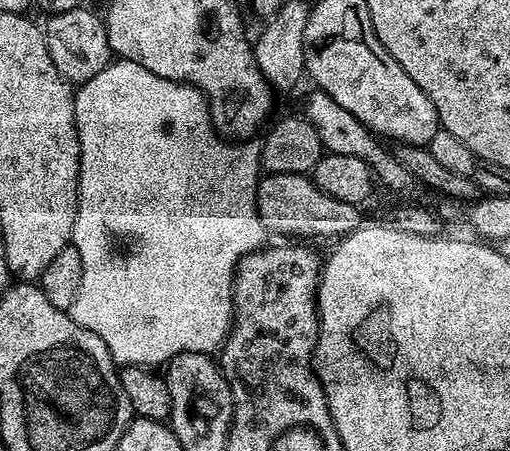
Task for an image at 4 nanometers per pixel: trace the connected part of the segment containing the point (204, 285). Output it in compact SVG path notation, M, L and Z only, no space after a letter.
M116 58L108 63L105 69L101 69L101 73L97 73L97 77L89 77L89 81L78 84L74 96L75 128L79 134L79 204L77 205L77 221L73 221L71 243L81 253L81 289L77 289L77 301L73 301L69 312L73 317L73 321L77 321L77 325L97 333L97 337L101 337L101 341L105 341L112 359L115 360L116 364L123 367L159 369L170 363L173 356L181 355L186 351L196 351L202 355L211 355L218 352L231 331L231 321L235 317L235 306L231 300L233 297L233 285L235 284L235 268L238 267L240 259L244 259L249 253L260 250L269 239L269 234L265 225L261 223L261 217L258 216L257 209L257 191L261 178L260 144L258 142L255 143L255 141L228 141L211 124L211 108L207 102L207 96L202 91L197 90L196 87L190 87L188 83L178 83L172 79L157 77L157 73L149 73L149 69L145 69L145 65L137 65L137 61Z

